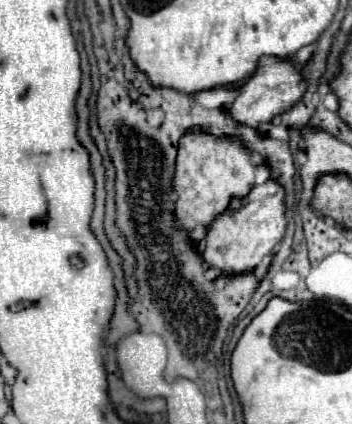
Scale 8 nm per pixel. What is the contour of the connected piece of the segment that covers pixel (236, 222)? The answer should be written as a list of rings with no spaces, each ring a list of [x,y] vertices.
[[[269,178],[265,184],[251,188],[251,192],[245,198],[233,198],[229,208],[215,218],[205,236],[201,256],[207,262],[207,266],[219,268],[221,274],[247,274],[265,256],[269,256],[285,234],[287,220],[283,196],[283,188]]]

